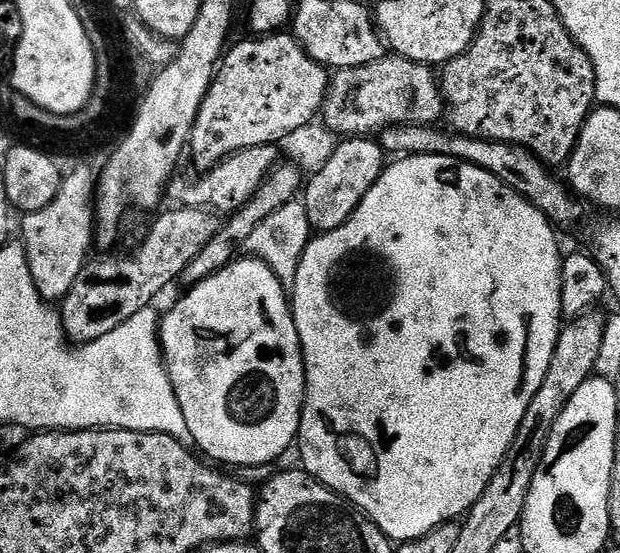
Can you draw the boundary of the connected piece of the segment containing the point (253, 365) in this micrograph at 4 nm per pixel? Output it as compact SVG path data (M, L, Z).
M250 258L251 260L239 260L236 259L234 262L227 264L226 267L223 267L214 275L207 277L207 279L200 281L199 284L195 285L187 292L188 296L184 298L183 301L180 302L179 305L176 306L175 309L172 310L171 313L164 315L161 320L161 339L163 341L163 349L164 352L170 355L170 363L171 369L174 369L175 377L178 379L178 385L181 386L181 391L183 393L182 400L186 404L186 411L187 411L187 420L190 421L189 430L191 431L190 439L192 441L195 440L194 447L198 449L200 453L204 457L210 458L212 461L218 462L220 465L223 464L240 464L243 468L255 468L258 464L271 464L274 462L278 456L283 456L287 452L287 447L290 446L294 440L297 440L297 437L300 435L301 432L301 425L304 423L305 420L305 401L308 399L309 396L309 381L307 379L307 361L305 359L305 355L303 352L303 342L299 337L299 324L297 323L297 316L291 313L291 308L293 309L292 301L289 299L289 292L287 296L287 292L285 289L284 281L280 280L279 275L276 274L274 270L267 264L263 263L262 260L258 258Z

